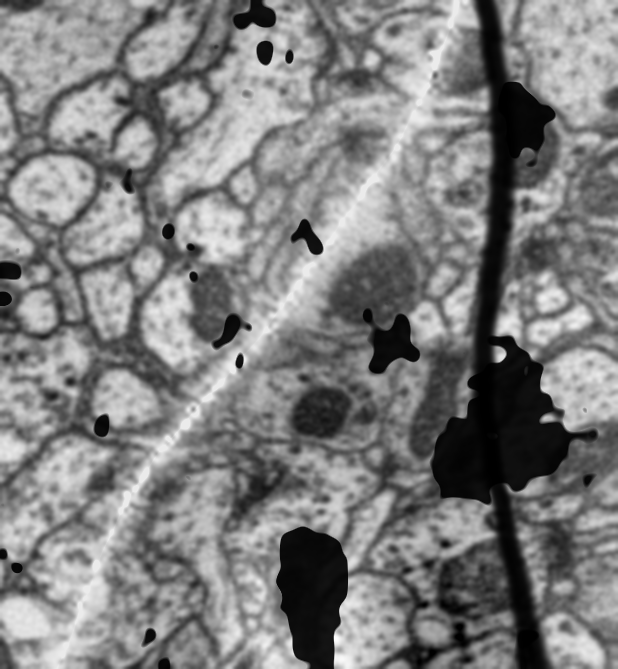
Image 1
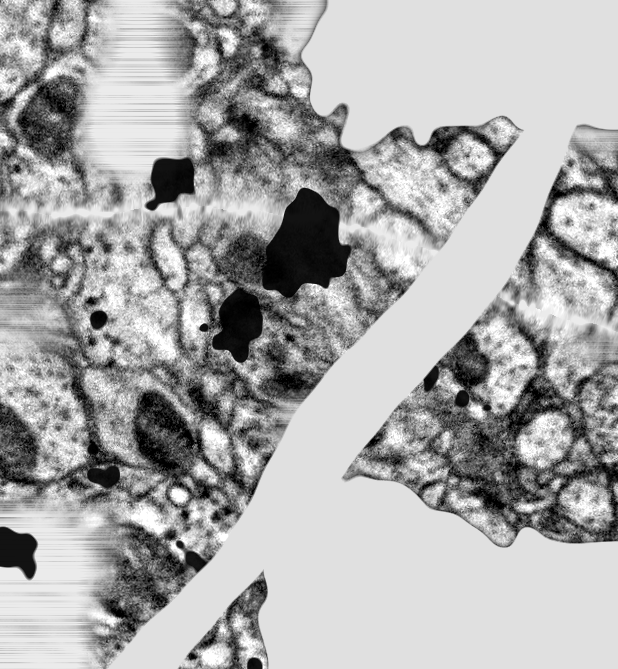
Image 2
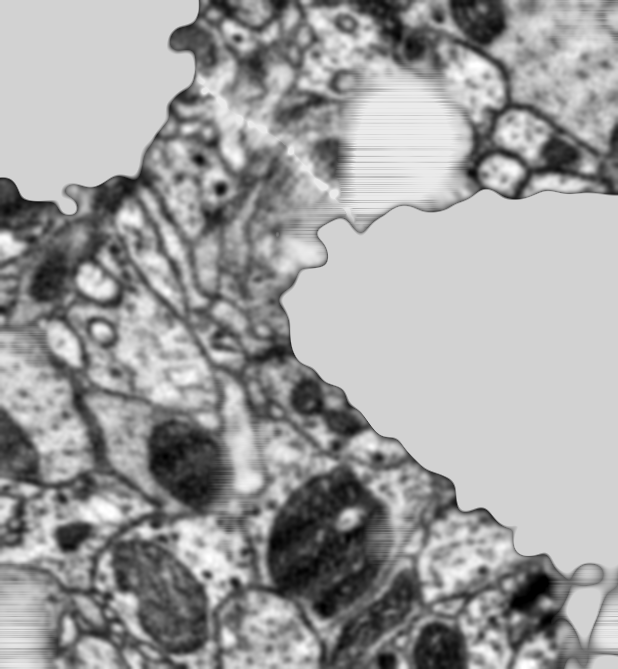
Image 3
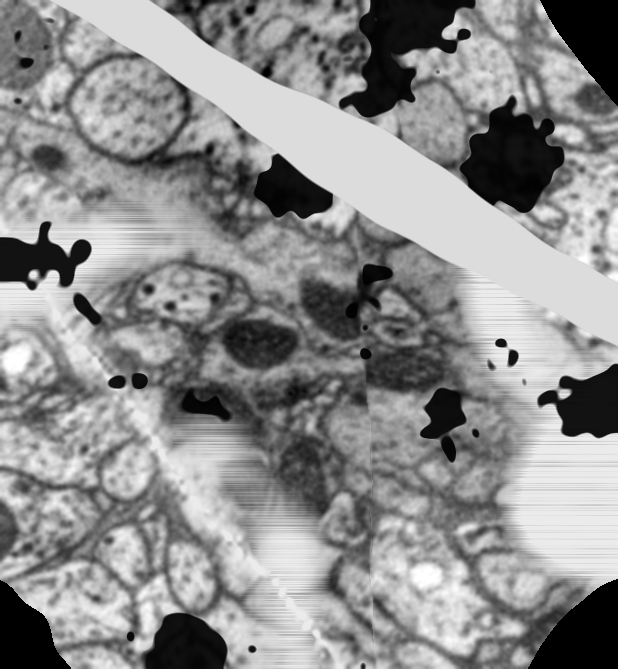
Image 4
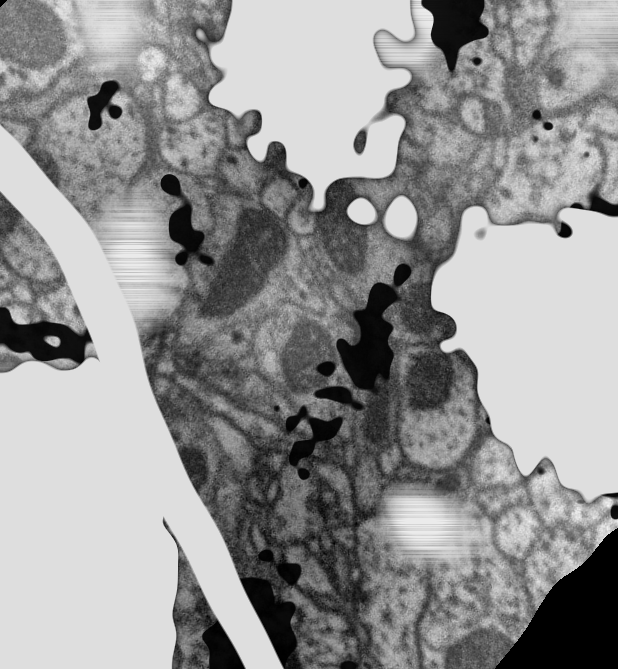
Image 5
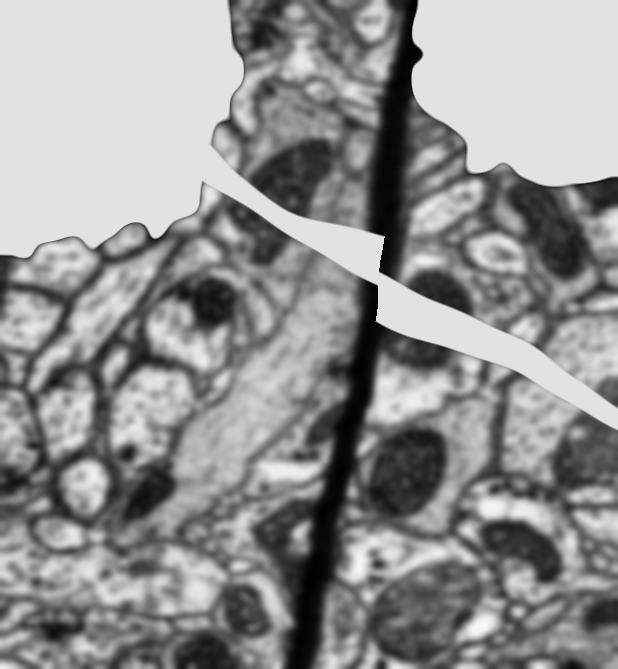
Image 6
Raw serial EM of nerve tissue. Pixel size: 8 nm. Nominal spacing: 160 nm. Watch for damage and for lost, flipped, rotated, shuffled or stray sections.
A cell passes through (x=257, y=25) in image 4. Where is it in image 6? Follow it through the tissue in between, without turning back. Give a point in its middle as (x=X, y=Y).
(x=429, y=599)

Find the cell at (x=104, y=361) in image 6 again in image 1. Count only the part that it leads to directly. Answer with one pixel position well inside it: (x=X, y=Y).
(x=147, y=264)

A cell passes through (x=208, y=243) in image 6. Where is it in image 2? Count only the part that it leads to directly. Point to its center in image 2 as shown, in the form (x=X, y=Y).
(x=365, y=202)

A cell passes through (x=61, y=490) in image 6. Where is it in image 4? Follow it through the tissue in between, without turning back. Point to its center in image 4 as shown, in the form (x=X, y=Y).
(x=125, y=474)

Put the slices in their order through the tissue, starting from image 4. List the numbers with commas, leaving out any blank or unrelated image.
4, 5, 1, 2, 3, 6

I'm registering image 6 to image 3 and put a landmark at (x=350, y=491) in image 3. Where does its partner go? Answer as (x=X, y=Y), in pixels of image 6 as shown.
(x=302, y=509)

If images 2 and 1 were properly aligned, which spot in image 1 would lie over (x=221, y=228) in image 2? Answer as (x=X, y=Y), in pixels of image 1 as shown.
(x=401, y=264)

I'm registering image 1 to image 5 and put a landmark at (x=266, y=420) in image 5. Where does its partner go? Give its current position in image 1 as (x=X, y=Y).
(x=304, y=462)

